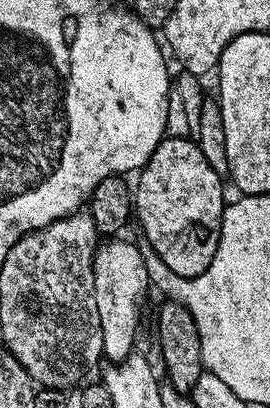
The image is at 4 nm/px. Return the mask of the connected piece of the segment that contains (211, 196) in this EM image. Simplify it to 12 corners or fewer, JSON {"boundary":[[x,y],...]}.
{"boundary":[[165,136],[134,217],[172,277],[218,251],[225,182],[199,144]]}

